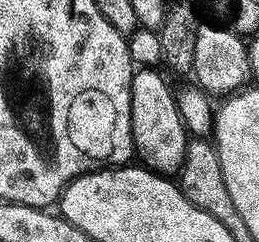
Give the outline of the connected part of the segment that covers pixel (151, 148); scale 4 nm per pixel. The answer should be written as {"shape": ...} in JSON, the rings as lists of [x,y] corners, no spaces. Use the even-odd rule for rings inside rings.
{"shape":[[[139,67],[130,80],[130,117],[134,151],[137,159],[150,171],[178,174],[185,160],[188,131],[177,106],[175,89],[170,89],[158,71],[157,67]]]}

